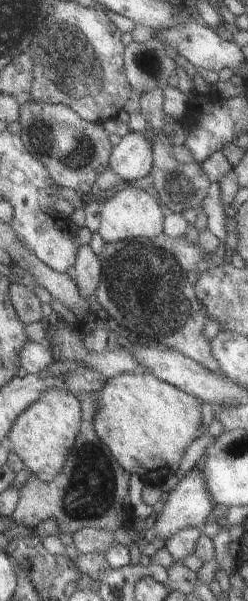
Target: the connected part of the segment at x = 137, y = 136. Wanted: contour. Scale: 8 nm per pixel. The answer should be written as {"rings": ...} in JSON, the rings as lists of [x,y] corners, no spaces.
{"rings":[[[129,132],[124,135],[109,156],[109,167],[122,181],[132,181],[147,176],[152,168],[154,153],[147,132]]]}

